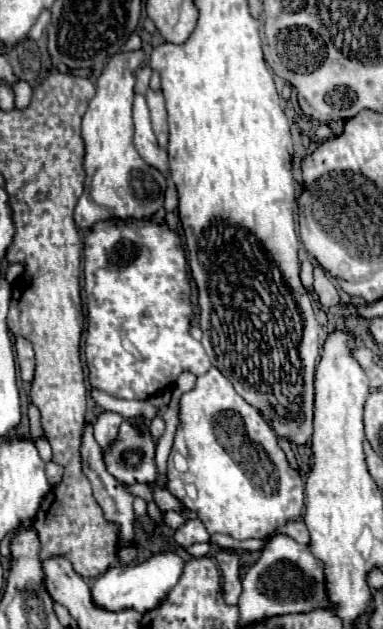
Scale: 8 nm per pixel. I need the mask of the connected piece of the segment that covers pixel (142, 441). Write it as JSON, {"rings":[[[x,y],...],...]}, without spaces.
{"rings":[[[125,420],[115,444],[103,454],[107,470],[123,484],[155,484],[159,474],[155,466],[157,442],[147,426]]]}

